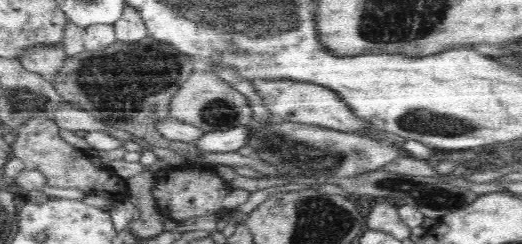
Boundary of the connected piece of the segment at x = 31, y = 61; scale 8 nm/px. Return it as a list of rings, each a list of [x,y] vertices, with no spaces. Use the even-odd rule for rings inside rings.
[[[63,41],[47,46],[33,46],[29,53],[17,59],[27,71],[39,74],[52,83],[56,71],[65,63]]]

